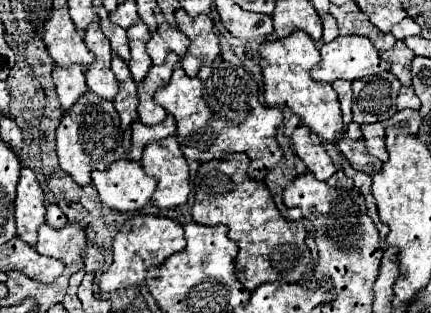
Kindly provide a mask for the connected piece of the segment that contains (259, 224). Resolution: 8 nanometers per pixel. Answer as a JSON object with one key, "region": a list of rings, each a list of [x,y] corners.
{"region":[[[231,154],[227,160],[201,164],[195,176],[195,206],[191,216],[199,224],[225,224],[228,236],[239,244],[235,272],[245,290],[253,292],[265,282],[295,284],[311,262],[311,250],[305,244],[307,232],[301,220],[289,222],[277,210],[269,188],[249,178],[249,156]]]}

